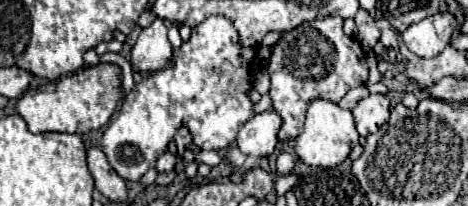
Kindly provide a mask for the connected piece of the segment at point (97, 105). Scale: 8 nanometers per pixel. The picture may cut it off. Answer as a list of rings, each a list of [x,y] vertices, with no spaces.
[[[99,63],[95,67],[85,67],[73,75],[61,77],[57,83],[47,83],[43,87],[27,91],[17,101],[17,113],[27,121],[31,133],[63,131],[85,135],[105,127],[119,105],[123,95],[121,69],[115,63]]]

